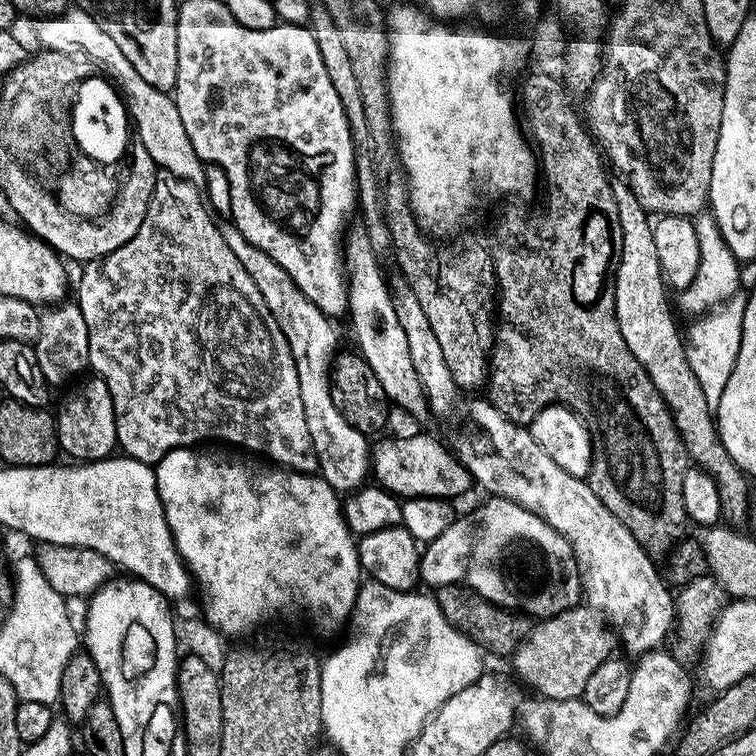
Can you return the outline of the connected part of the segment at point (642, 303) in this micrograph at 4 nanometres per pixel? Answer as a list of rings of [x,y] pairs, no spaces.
[[[623,179],[612,180],[612,193],[618,206],[618,220],[622,230],[616,263],[616,321],[622,336],[626,338],[626,344],[630,346],[630,352],[644,367],[666,406],[672,409],[672,417],[691,463],[714,478],[718,486],[721,517],[729,525],[743,525],[748,518],[750,480],[736,465],[734,458],[726,454],[726,446],[722,446],[720,441],[720,433],[716,430],[716,421],[706,402],[706,394],[702,394],[702,386],[698,386],[698,378],[694,378],[694,370],[690,370],[682,328],[676,325],[672,308],[668,305],[669,289],[658,262],[658,246],[654,246],[653,221],[642,202],[638,202],[634,196],[634,190],[630,190]]]

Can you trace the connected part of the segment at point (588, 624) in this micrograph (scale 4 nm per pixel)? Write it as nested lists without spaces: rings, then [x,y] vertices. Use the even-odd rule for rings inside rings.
[[[579,604],[537,621],[528,632],[528,637],[513,652],[510,660],[517,674],[530,687],[537,690],[537,695],[548,700],[570,701],[583,697],[588,679],[606,659],[611,657],[615,651],[613,649],[617,646],[617,633],[609,626],[604,613],[592,605]]]

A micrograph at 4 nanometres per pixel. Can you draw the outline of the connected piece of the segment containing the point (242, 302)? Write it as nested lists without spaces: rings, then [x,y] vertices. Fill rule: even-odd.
[[[165,175],[157,182],[149,209],[146,210],[145,221],[134,234],[134,238],[103,259],[92,260],[79,269],[81,272],[78,303],[82,310],[82,318],[86,318],[86,330],[90,334],[88,362],[91,371],[96,371],[93,373],[104,380],[110,390],[110,398],[114,402],[116,442],[119,451],[123,455],[131,456],[133,460],[154,466],[170,450],[199,445],[201,443],[199,440],[216,440],[212,442],[223,442],[228,446],[239,446],[252,454],[263,454],[269,461],[291,471],[315,473],[316,454],[311,444],[302,406],[298,370],[295,369],[295,360],[291,356],[291,350],[288,349],[287,340],[282,330],[273,327],[269,317],[265,315],[268,308],[262,294],[259,293],[258,286],[243,269],[242,262],[234,256],[234,251],[227,246],[220,233],[220,224],[212,221],[211,215],[213,216],[213,213],[199,187],[176,176]]]

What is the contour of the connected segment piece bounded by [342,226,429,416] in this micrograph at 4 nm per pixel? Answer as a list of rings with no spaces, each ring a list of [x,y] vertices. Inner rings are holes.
[[[363,226],[351,227],[347,231],[342,255],[348,277],[348,318],[352,320],[352,332],[356,335],[355,347],[366,358],[366,362],[370,362],[370,370],[378,374],[378,382],[382,382],[382,390],[386,390],[393,405],[401,404],[406,411],[416,416],[427,413],[428,401],[410,358],[406,331],[402,330],[398,322],[389,285],[386,282],[384,285],[384,278],[380,274],[381,261],[370,246],[370,237]]]

